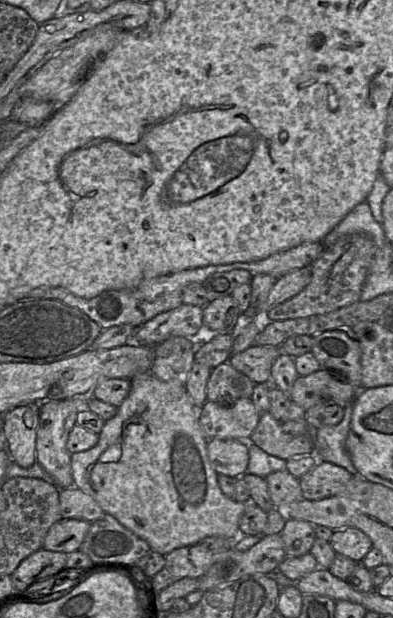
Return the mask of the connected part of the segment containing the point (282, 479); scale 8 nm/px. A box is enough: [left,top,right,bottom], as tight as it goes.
[265,470,302,510]

